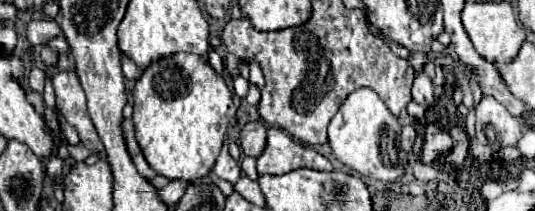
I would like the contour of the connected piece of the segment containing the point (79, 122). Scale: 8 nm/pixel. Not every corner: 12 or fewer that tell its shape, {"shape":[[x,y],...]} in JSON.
{"shape":[[74,71],[52,77],[58,109],[82,145],[102,149]]}

